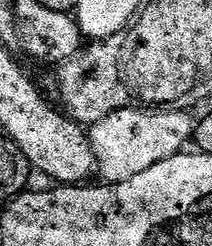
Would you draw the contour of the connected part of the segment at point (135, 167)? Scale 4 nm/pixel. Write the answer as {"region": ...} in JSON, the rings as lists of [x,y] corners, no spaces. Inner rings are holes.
{"region":[[[127,107],[112,111],[110,117],[102,117],[102,121],[91,124],[87,132],[89,143],[96,158],[98,175],[105,184],[130,181],[130,177],[138,177],[138,173],[146,173],[158,161],[166,161],[170,157],[181,154],[184,146],[189,146],[194,130],[194,119],[184,109],[145,109]]]}

